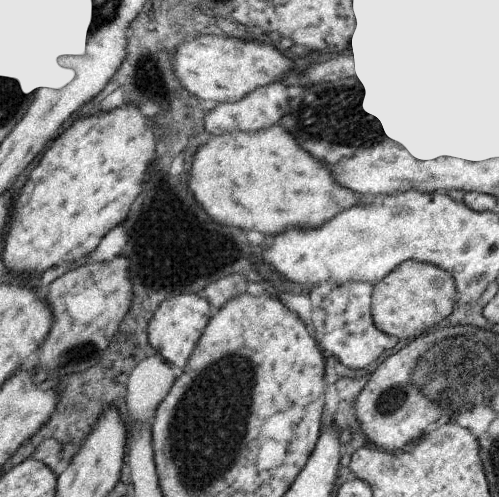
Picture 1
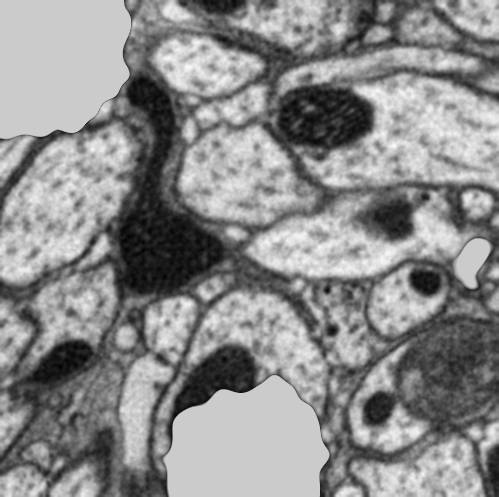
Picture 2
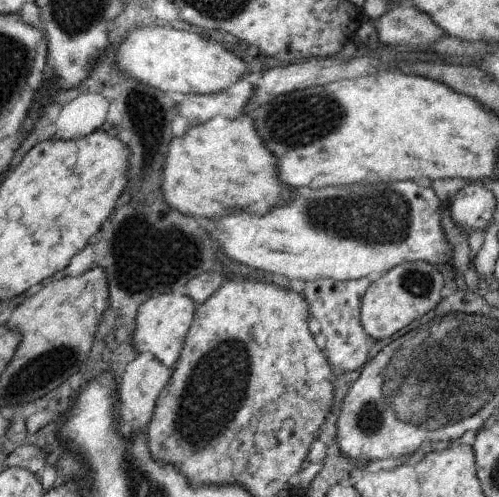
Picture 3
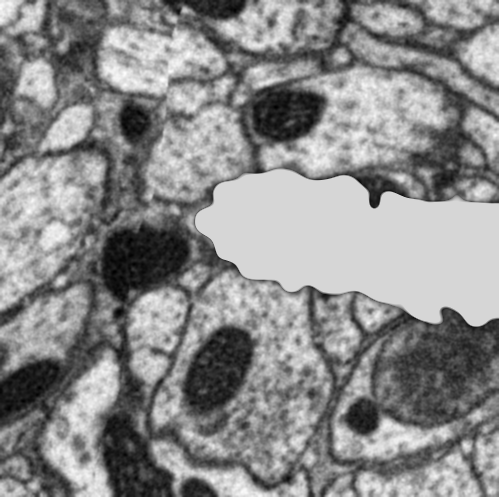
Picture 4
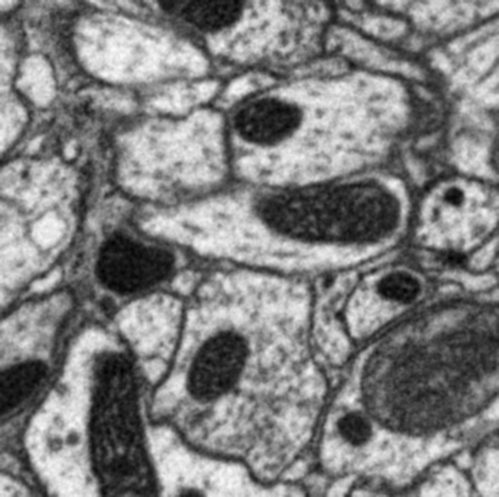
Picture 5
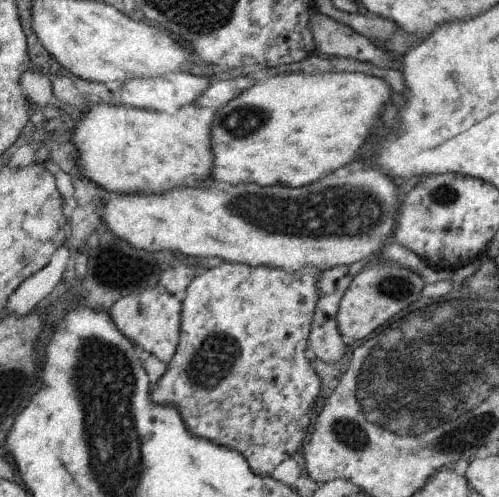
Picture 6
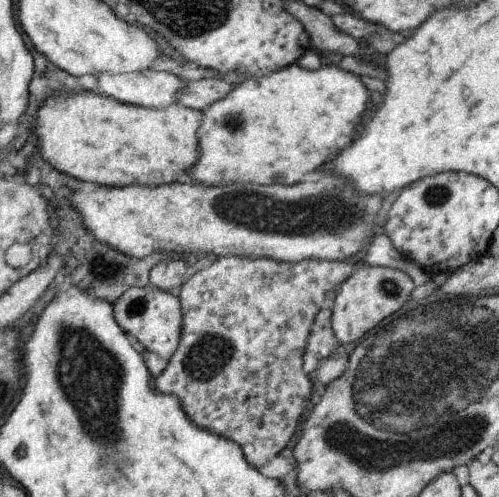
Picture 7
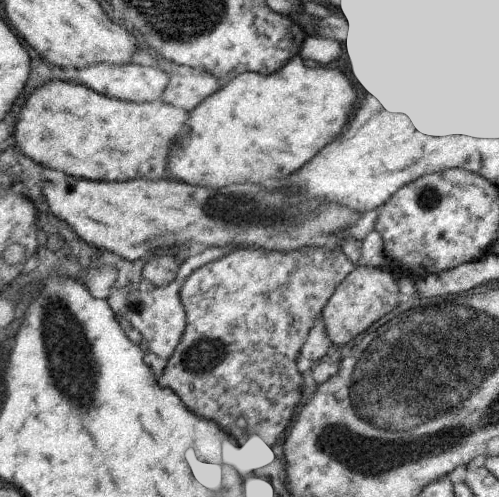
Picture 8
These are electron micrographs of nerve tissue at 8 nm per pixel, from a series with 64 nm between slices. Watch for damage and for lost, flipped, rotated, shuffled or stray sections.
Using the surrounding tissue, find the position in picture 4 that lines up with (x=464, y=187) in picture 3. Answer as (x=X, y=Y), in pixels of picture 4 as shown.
(x=465, y=180)

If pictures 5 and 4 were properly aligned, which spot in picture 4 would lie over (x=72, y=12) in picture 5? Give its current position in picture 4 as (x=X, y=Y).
(x=71, y=19)

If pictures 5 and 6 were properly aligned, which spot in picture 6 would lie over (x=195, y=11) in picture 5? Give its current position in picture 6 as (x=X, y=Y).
(x=195, y=11)

